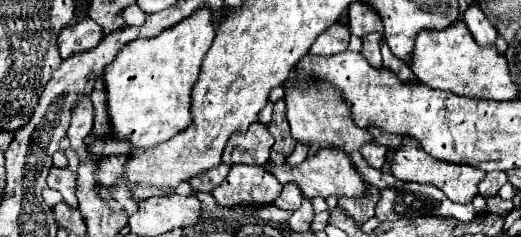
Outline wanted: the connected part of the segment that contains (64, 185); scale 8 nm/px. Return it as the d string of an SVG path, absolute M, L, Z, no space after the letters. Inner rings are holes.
M53 167L49 171L49 177L47 177L47 185L51 189L57 189L61 195L63 195L63 201L69 203L71 207L77 207L77 195L75 195L75 189L77 189L77 175L67 167L67 169L59 169L59 167Z

